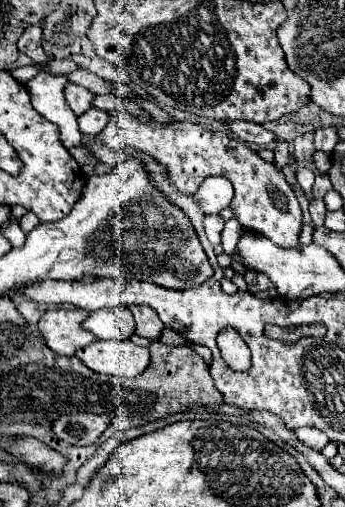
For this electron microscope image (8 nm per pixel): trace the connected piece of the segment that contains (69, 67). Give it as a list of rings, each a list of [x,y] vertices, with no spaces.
[[[51,60],[49,66],[45,66],[45,70],[49,70],[49,74],[69,74],[75,68],[77,68],[77,64],[71,60]]]

